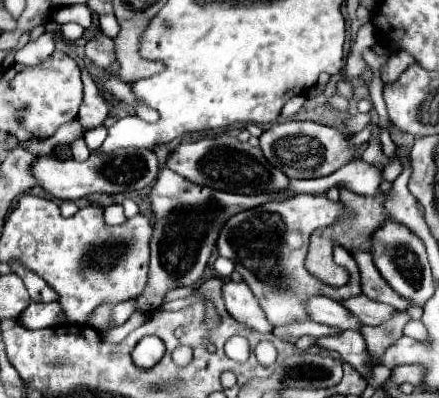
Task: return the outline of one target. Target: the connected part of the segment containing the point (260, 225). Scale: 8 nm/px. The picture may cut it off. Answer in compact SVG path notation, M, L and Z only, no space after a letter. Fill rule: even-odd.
M296 195L294 199L272 201L272 203L264 203L260 207L242 211L224 225L216 241L218 253L234 261L236 265L234 269L242 275L242 281L248 283L248 287L260 301L260 307L264 309L268 321L274 327L308 321L310 317L306 315L306 301L314 295L342 301L362 293L358 287L360 285L358 265L352 259L352 255L338 243L334 243L334 261L348 269L350 279L346 285L342 287L324 285L304 269L304 257L308 251L308 241L312 231L324 229L336 223L342 217L342 213L344 209L340 201L332 203L326 199L326 195Z

